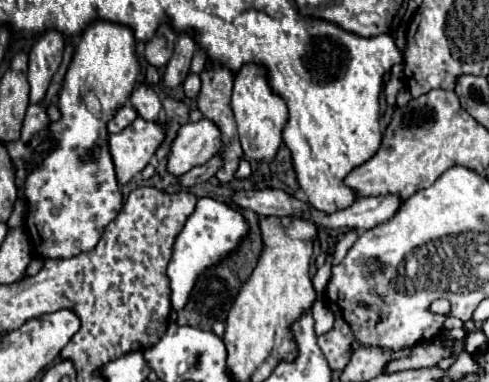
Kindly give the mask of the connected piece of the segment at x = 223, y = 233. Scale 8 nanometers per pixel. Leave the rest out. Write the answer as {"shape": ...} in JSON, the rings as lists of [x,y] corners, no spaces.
{"shape":[[[211,197],[197,199],[195,211],[189,215],[189,219],[185,221],[183,229],[179,231],[179,235],[173,243],[173,255],[167,265],[173,311],[181,311],[185,307],[189,293],[197,283],[197,277],[203,271],[207,271],[209,267],[215,267],[219,261],[229,257],[233,251],[237,251],[241,241],[247,235],[249,235],[249,225],[235,207],[231,207],[229,203],[215,201]]]}

